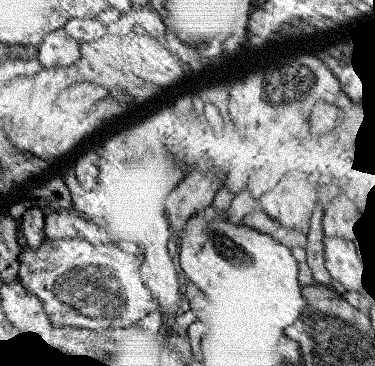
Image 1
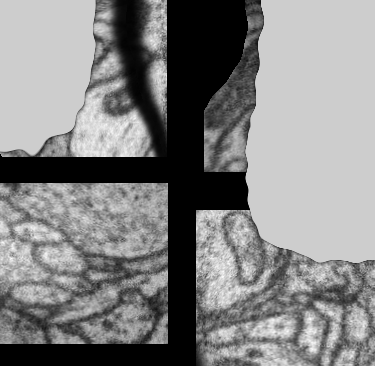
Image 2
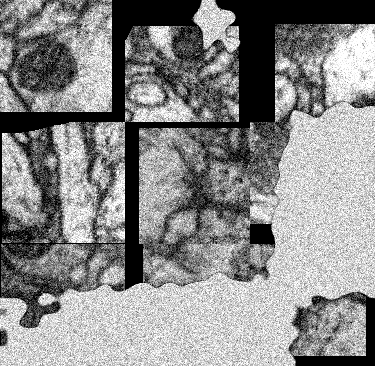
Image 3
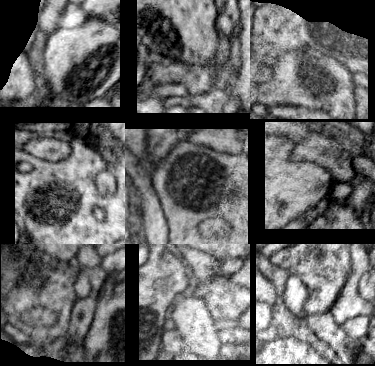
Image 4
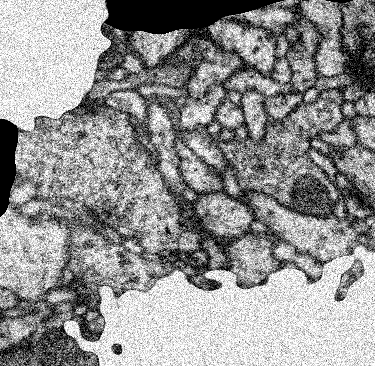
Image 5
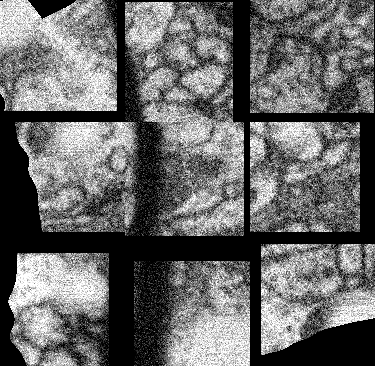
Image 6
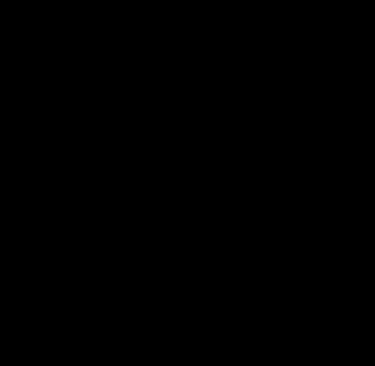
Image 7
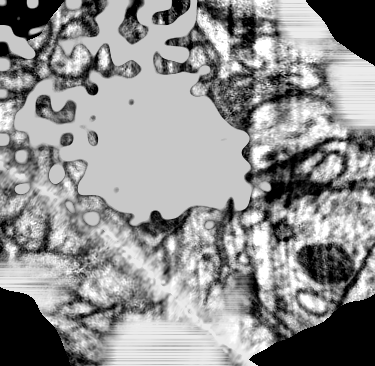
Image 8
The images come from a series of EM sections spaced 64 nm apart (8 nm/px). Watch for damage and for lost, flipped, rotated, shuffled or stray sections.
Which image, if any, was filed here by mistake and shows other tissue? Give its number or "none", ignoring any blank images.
5

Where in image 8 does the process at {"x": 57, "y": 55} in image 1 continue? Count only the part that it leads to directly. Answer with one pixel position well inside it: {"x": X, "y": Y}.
{"x": 196, "y": 59}

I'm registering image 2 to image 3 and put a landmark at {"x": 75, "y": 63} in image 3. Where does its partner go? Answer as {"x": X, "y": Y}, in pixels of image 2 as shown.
{"x": 158, "y": 14}

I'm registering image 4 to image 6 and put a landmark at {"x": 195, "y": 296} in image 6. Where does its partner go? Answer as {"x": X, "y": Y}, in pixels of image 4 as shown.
{"x": 242, "y": 83}

